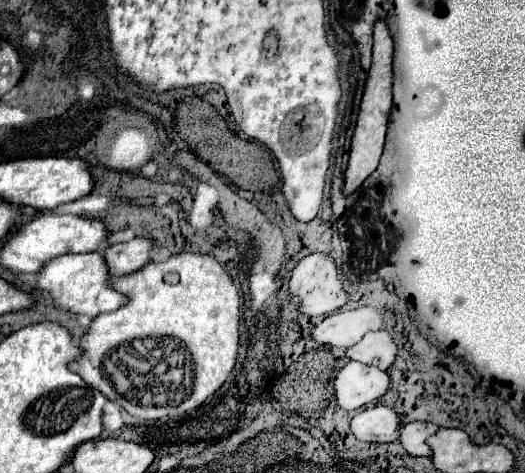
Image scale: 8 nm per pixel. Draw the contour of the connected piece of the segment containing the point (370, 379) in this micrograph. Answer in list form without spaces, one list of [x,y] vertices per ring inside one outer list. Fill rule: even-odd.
[[[349,361],[335,377],[337,403],[343,409],[365,407],[385,395],[389,387],[387,371],[381,371],[373,365],[361,365]]]

